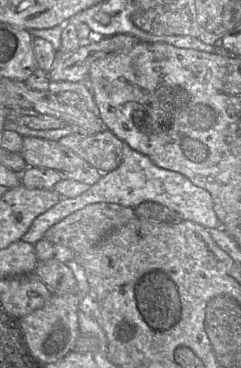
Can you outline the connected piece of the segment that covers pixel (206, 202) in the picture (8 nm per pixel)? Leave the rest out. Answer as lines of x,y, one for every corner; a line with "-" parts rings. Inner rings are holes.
120,144
119,165
100,174
99,181
76,198
61,198
48,211
37,217
21,241
31,245
42,240
47,231
69,215
93,204
112,203
123,207
136,208
143,202
155,202
176,212
182,220
189,220
207,229
220,228
220,221
213,210
211,195
194,185
187,177
155,165
149,157
134,151
126,144

